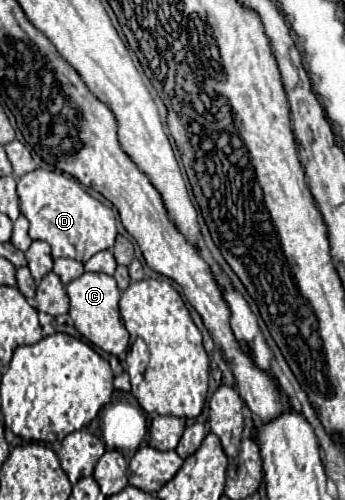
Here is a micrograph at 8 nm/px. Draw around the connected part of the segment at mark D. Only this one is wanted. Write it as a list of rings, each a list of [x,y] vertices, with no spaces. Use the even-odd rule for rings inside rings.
[[[35,169],[35,171],[19,177],[19,181],[17,181],[17,195],[19,195],[21,213],[27,217],[29,225],[31,225],[29,227],[29,237],[31,239],[47,241],[51,245],[53,259],[67,257],[67,259],[77,259],[77,261],[85,263],[95,253],[113,247],[115,237],[117,237],[117,227],[115,227],[115,215],[113,215],[113,211],[107,205],[103,205],[101,201],[93,199],[75,179],[67,179],[65,175],[55,173],[55,171]]]

